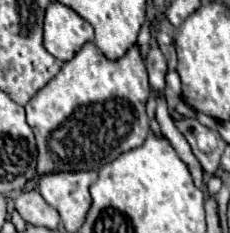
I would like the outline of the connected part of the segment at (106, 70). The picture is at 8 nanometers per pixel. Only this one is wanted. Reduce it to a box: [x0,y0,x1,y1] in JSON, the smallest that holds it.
[26,43,150,175]

